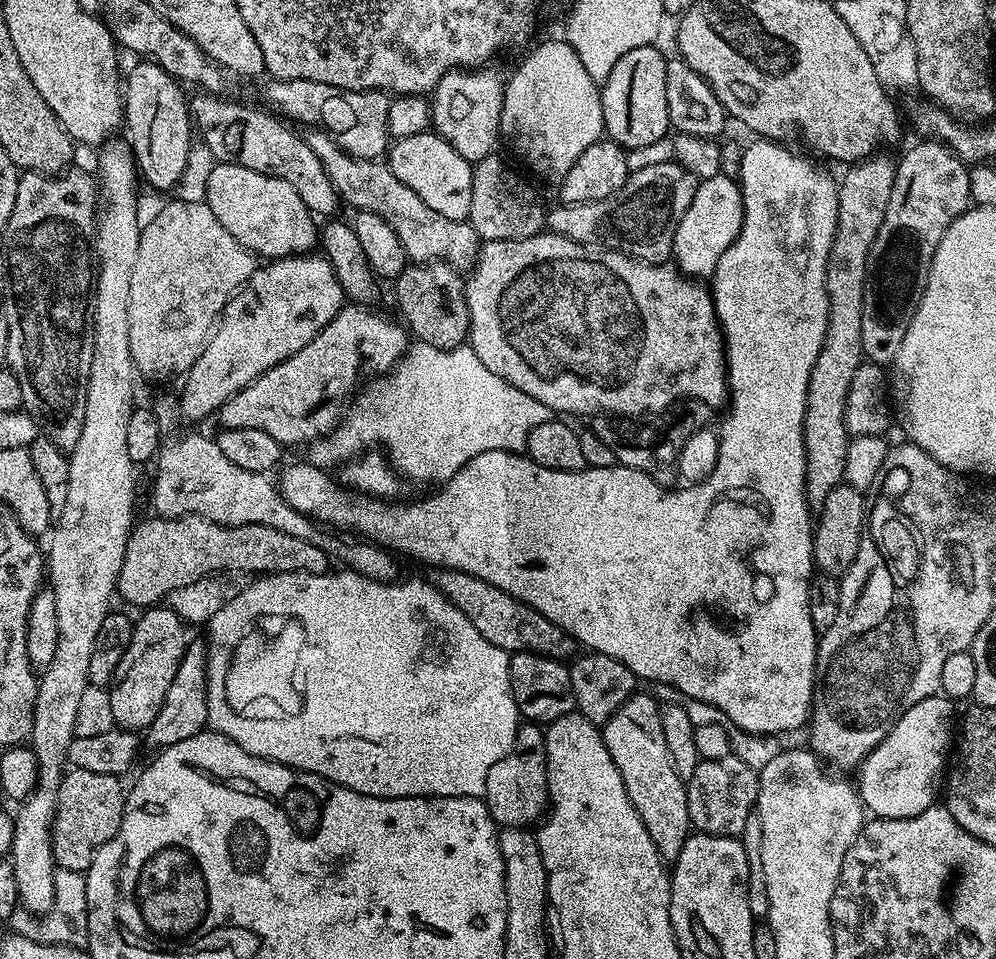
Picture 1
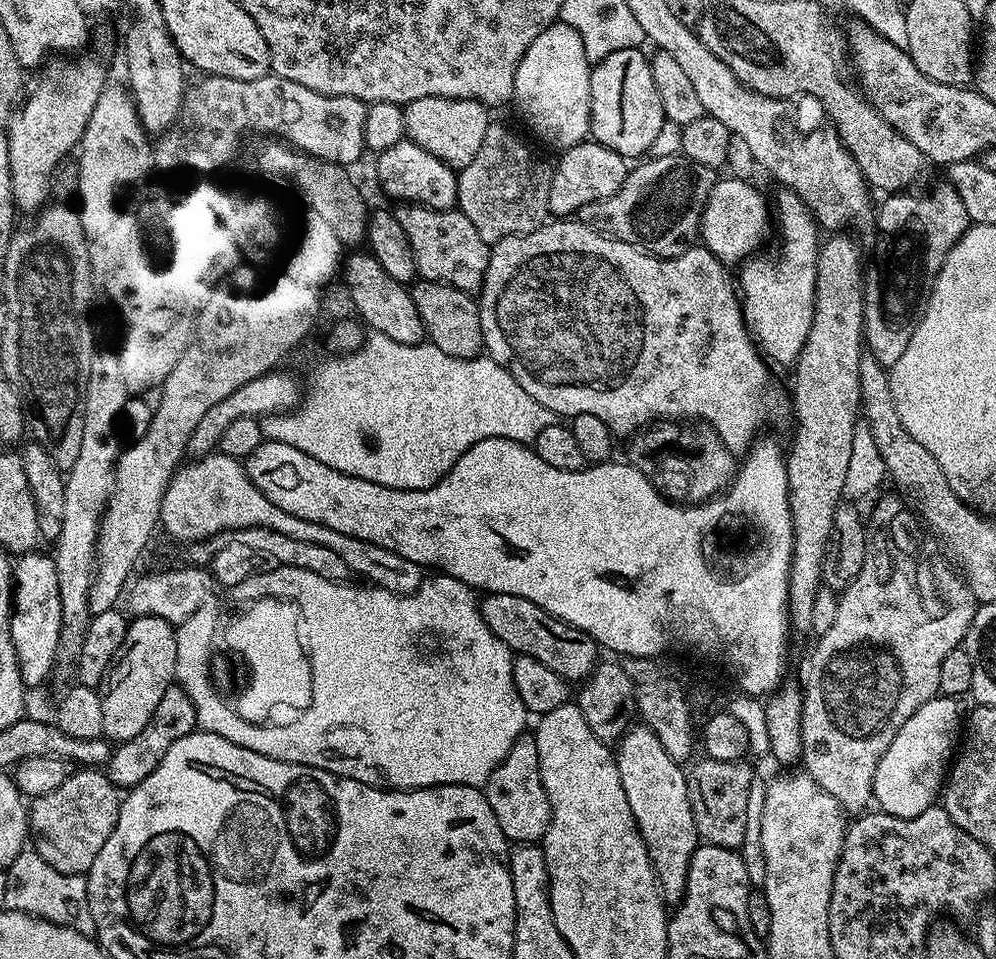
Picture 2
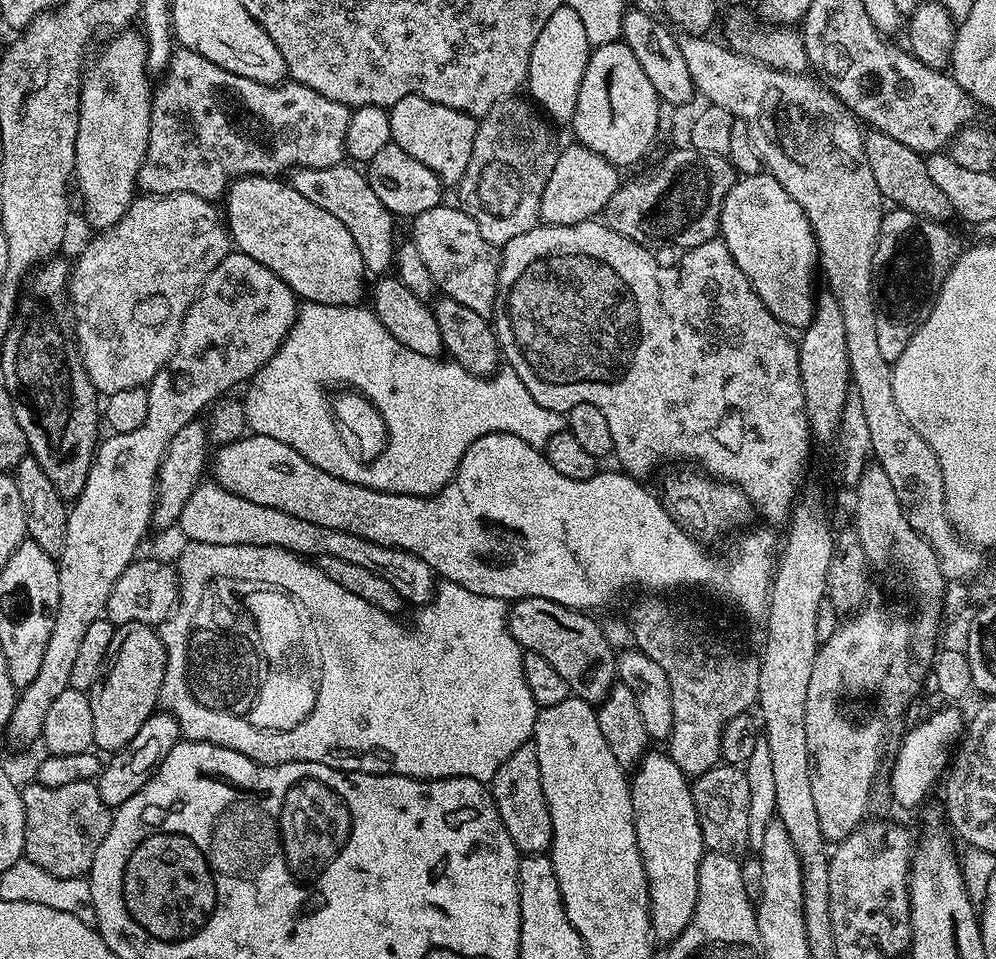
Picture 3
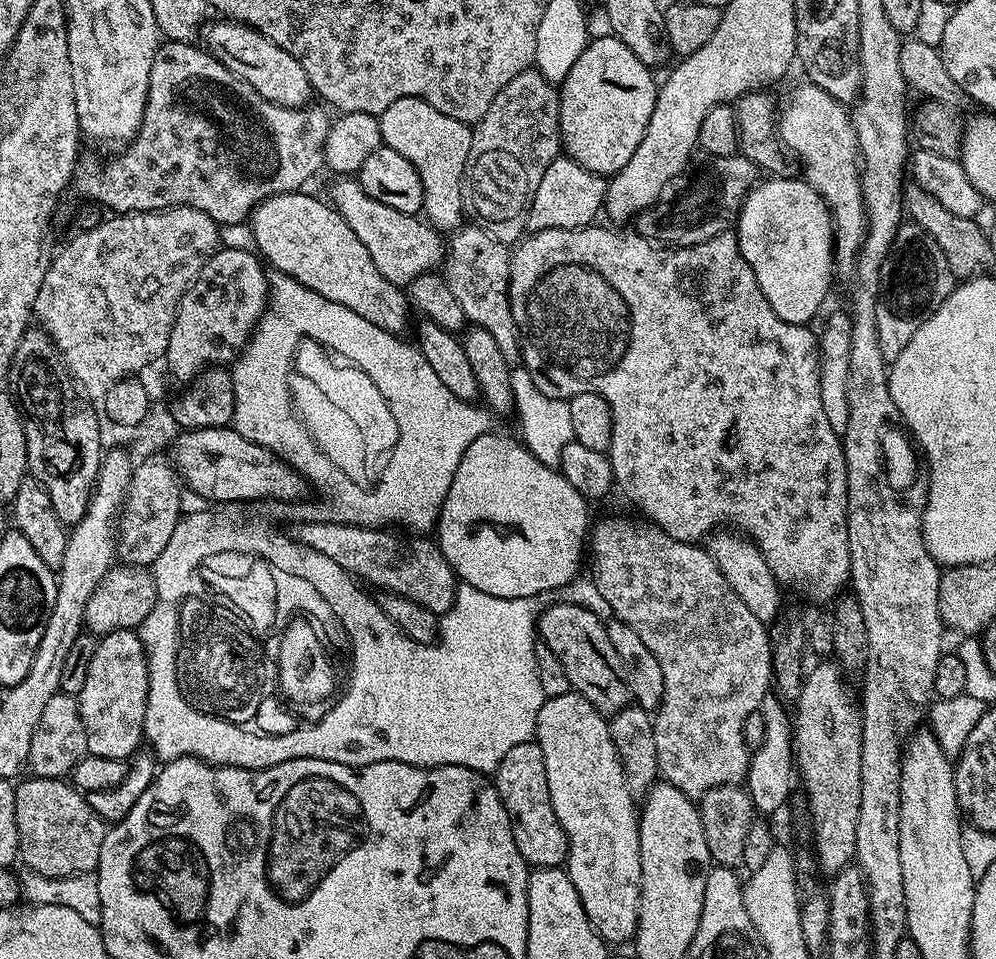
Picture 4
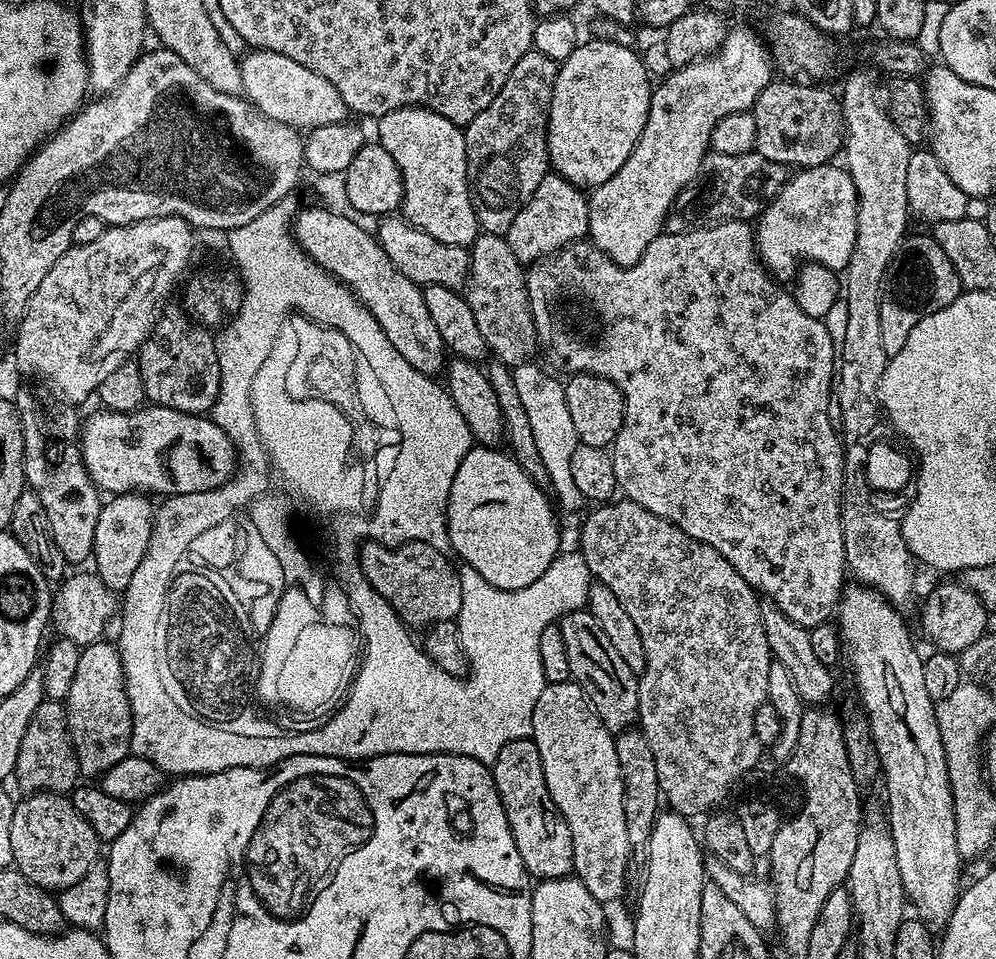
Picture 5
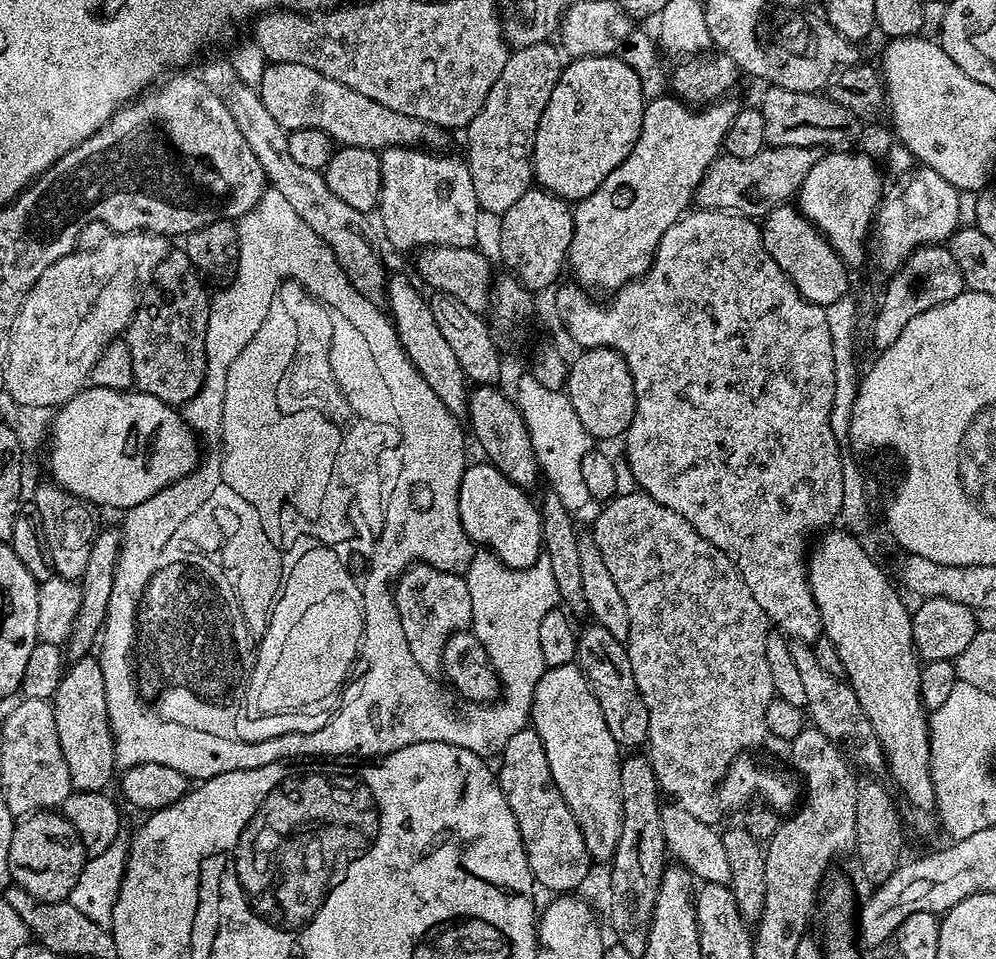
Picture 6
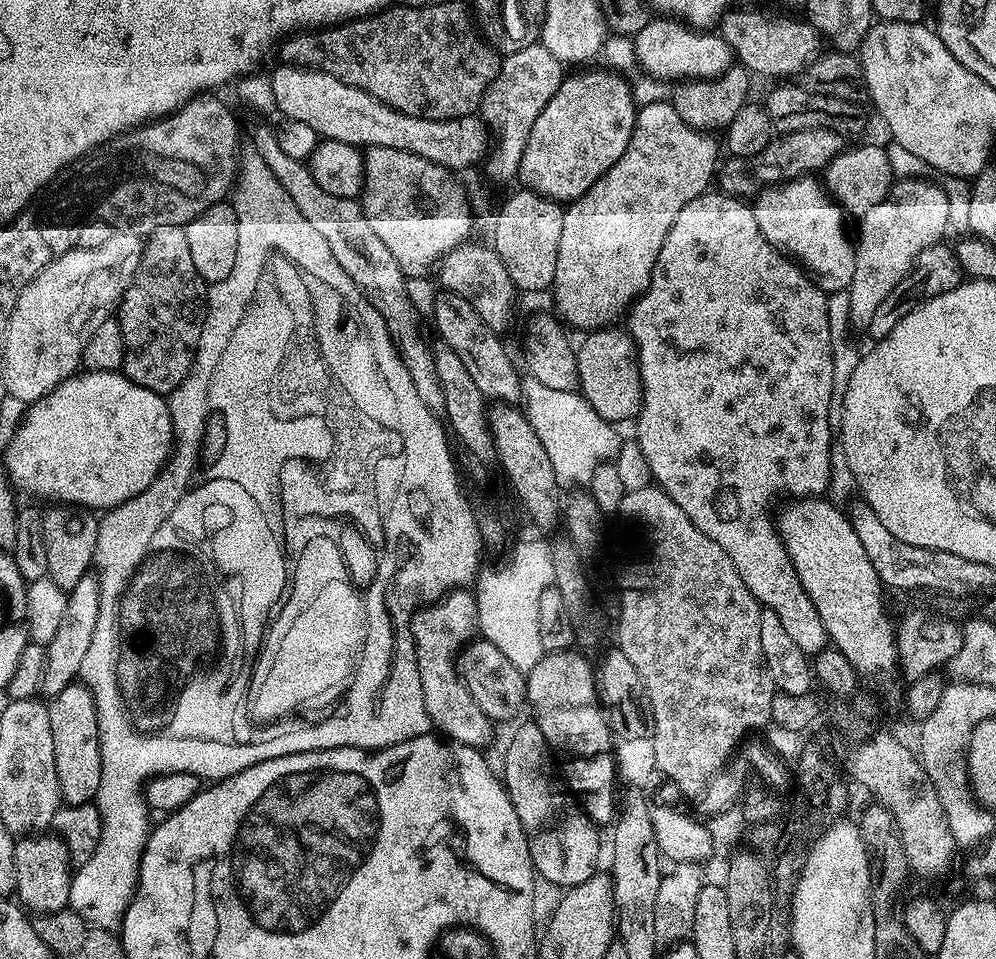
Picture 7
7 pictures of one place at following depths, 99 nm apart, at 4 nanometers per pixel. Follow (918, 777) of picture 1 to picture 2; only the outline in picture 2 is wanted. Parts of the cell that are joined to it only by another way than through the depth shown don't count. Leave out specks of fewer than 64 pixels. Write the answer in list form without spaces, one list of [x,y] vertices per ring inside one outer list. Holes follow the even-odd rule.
[[[938,694],[906,718],[874,770],[872,799],[879,811],[898,818],[914,818],[937,803],[962,736],[960,704],[955,696]]]

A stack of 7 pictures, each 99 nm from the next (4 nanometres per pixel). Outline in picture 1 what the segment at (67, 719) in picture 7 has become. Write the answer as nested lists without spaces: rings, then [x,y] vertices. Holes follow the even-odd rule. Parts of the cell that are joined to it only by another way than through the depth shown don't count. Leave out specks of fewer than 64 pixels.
[[[149,606],[139,613],[132,629],[130,646],[126,646],[126,654],[122,654],[122,662],[118,662],[116,679],[108,688],[110,694],[110,710],[114,713],[114,725],[117,728],[146,730],[158,718],[158,710],[162,710],[162,701],[166,699],[166,689],[174,682],[174,674],[178,674],[178,666],[184,657],[186,643],[186,625],[173,608],[167,606]]]

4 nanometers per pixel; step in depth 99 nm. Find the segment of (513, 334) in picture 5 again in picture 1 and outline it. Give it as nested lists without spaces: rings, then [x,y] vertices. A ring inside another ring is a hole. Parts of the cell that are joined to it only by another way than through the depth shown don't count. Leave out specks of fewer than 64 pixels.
[[[309,132],[312,133],[307,133],[306,139],[310,150],[314,150],[322,162],[341,201],[347,207],[349,204],[352,210],[378,214],[378,218],[384,218],[394,228],[394,234],[398,234],[398,242],[402,242],[409,261],[451,264],[457,270],[471,269],[476,263],[482,241],[467,220],[442,218],[442,214],[430,210],[430,206],[426,206],[426,202],[422,202],[422,198],[418,198],[418,194],[414,194],[406,182],[398,182],[398,178],[394,178],[387,163],[355,160],[349,152],[343,152],[327,132]]]

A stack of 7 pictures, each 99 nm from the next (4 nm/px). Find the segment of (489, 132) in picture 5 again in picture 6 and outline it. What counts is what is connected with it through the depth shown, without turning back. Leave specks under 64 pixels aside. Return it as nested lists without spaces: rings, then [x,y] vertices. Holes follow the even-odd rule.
[[[552,42],[515,49],[509,55],[506,66],[502,66],[498,82],[490,86],[490,94],[486,94],[482,110],[478,110],[478,114],[466,126],[468,132],[466,163],[470,170],[470,178],[474,182],[474,194],[485,213],[493,212],[493,217],[496,218],[503,216],[506,210],[510,210],[510,206],[514,206],[514,202],[518,202],[518,198],[522,198],[522,194],[526,194],[528,188],[533,187],[531,155],[538,122],[542,118],[542,110],[546,110],[546,102],[550,102],[550,94],[554,94],[554,86],[562,74],[565,63],[561,49]]]

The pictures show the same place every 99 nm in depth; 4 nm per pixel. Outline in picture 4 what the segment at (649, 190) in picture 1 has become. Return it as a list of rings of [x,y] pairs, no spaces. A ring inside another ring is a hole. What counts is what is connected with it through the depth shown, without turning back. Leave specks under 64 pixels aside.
[[[701,155],[693,159],[684,171],[662,186],[662,194],[646,210],[634,217],[634,231],[657,246],[689,248],[729,231],[740,215],[750,189],[758,183],[758,169],[742,155]]]

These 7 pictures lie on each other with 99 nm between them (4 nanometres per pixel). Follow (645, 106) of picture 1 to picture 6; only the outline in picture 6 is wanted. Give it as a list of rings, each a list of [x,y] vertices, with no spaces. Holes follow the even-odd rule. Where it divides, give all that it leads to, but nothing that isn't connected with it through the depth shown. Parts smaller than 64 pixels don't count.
[[[618,55],[577,56],[569,59],[538,122],[531,155],[535,183],[569,202],[579,202],[594,194],[594,190],[602,186],[602,182],[622,163],[626,154],[634,150],[634,142],[638,142],[642,130],[645,103],[638,74]]]

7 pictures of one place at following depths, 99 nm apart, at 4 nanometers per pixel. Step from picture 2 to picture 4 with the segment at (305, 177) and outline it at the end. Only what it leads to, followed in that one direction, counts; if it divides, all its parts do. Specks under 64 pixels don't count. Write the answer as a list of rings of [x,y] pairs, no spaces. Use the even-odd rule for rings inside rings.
[[[336,178],[333,181],[330,197],[332,207],[338,214],[342,214],[346,226],[350,226],[350,230],[354,230],[354,234],[361,239],[362,246],[366,246],[366,251],[374,261],[374,266],[378,266],[388,282],[407,286],[418,274],[431,272],[443,265],[445,239],[427,219],[394,210],[394,206],[386,206],[386,202],[370,198],[366,190],[362,190],[359,179]]]

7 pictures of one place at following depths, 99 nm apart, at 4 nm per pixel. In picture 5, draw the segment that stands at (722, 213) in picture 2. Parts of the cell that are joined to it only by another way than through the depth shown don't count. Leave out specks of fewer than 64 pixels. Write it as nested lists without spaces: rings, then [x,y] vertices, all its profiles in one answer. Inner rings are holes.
[[[836,162],[799,169],[788,185],[766,205],[754,224],[756,251],[764,267],[780,282],[791,281],[802,262],[843,273],[850,262],[850,254],[854,254],[857,234],[856,187],[847,167]]]

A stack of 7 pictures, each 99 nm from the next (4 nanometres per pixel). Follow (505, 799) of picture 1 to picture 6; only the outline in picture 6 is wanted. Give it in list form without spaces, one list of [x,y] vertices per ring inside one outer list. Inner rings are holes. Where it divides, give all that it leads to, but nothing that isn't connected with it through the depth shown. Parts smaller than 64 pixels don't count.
[[[529,726],[518,730],[506,742],[498,763],[500,789],[518,822],[533,881],[539,887],[541,884],[549,888],[552,894],[575,893],[576,887],[588,876],[590,857],[586,842],[582,842],[582,830],[578,830],[578,822],[574,822],[574,814],[570,814],[570,806],[566,806],[550,774],[550,762],[546,762],[546,750],[536,729]]]

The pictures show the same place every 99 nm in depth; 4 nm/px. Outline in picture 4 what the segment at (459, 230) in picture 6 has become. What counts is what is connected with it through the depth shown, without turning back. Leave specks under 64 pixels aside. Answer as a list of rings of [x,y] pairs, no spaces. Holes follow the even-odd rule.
[[[413,96],[390,102],[390,106],[386,106],[378,119],[383,147],[398,150],[398,154],[402,154],[402,158],[406,158],[406,162],[418,170],[418,178],[422,178],[422,212],[428,223],[441,233],[455,232],[466,220],[464,171],[466,158],[470,154],[472,128],[434,110],[430,102]]]

